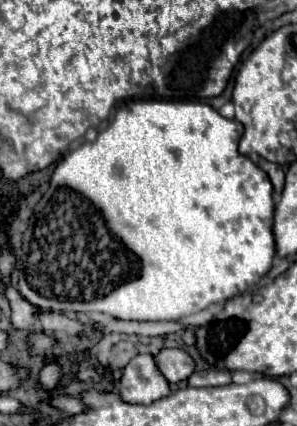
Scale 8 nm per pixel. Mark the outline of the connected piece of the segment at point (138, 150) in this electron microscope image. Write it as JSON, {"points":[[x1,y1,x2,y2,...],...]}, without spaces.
{"points":[[137,100,129,101,119,107,115,114,115,120,99,132,99,136,95,138,95,142,85,142,81,144,77,150,69,152,55,168,53,172,53,178,51,178,51,184,49,184,49,190,43,194,43,198,39,200,39,204,35,206,35,212,33,212,33,218,31,218,31,232,33,232,33,240,27,240,27,234,23,238,23,254,19,258,19,294,31,302,33,306,41,308,41,310,51,310,51,312,105,312,105,314,111,314,115,318,121,318,121,320,151,320,151,322,157,322,157,320,177,320,177,318,183,318,183,316,189,316,189,314,195,314,199,310,205,310,209,308,211,304,217,304,217,302,225,302,237,294,243,294,247,288,255,286,271,268,273,264,273,258,275,258,275,238,273,238,273,186,271,186,271,180,269,176,257,166,253,164,247,156,243,158,243,154,239,154,237,150,237,144,239,144,239,138,243,134,243,124,239,124,237,120,227,120,223,118,221,114,217,114,215,108,209,108,209,104,201,104,200,101,167,101,167,100]]}

